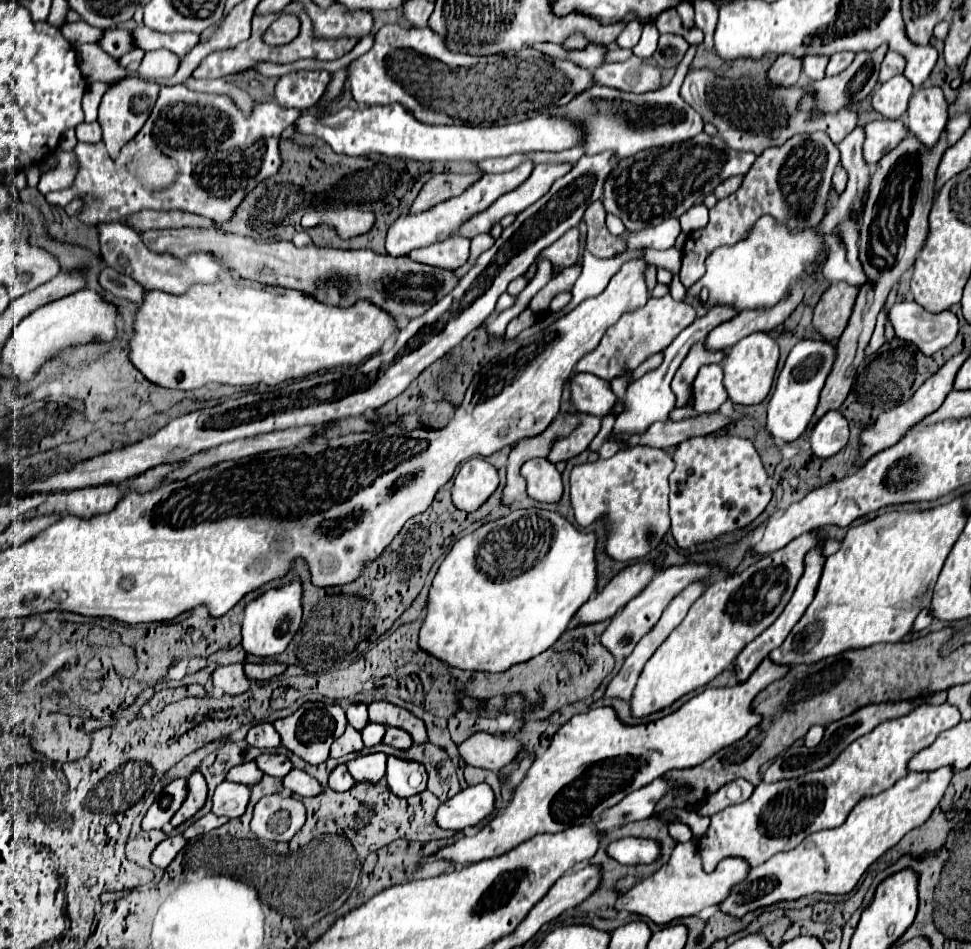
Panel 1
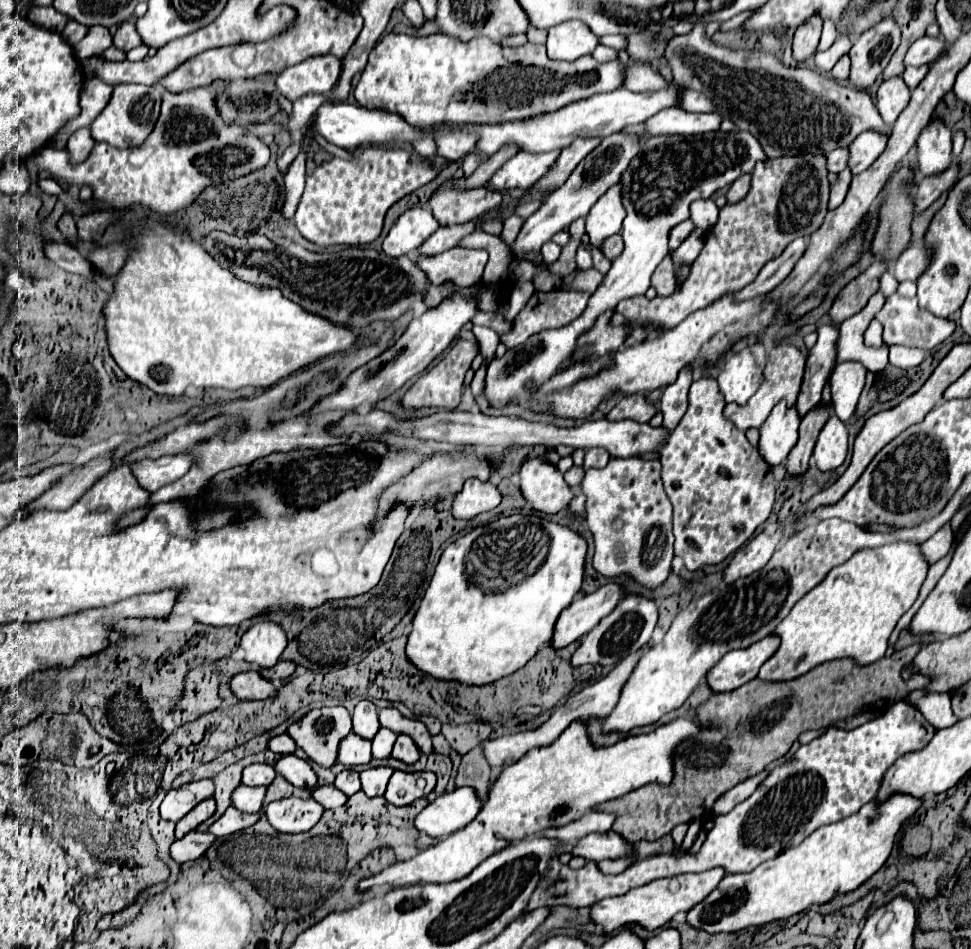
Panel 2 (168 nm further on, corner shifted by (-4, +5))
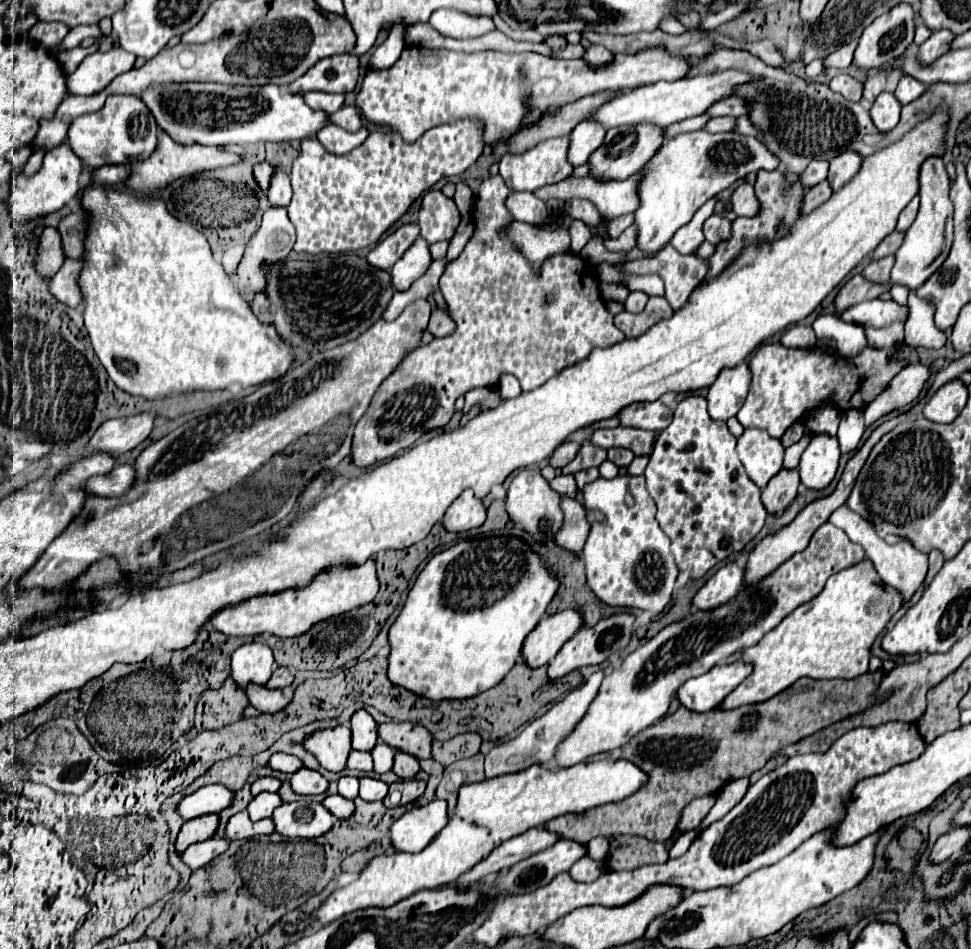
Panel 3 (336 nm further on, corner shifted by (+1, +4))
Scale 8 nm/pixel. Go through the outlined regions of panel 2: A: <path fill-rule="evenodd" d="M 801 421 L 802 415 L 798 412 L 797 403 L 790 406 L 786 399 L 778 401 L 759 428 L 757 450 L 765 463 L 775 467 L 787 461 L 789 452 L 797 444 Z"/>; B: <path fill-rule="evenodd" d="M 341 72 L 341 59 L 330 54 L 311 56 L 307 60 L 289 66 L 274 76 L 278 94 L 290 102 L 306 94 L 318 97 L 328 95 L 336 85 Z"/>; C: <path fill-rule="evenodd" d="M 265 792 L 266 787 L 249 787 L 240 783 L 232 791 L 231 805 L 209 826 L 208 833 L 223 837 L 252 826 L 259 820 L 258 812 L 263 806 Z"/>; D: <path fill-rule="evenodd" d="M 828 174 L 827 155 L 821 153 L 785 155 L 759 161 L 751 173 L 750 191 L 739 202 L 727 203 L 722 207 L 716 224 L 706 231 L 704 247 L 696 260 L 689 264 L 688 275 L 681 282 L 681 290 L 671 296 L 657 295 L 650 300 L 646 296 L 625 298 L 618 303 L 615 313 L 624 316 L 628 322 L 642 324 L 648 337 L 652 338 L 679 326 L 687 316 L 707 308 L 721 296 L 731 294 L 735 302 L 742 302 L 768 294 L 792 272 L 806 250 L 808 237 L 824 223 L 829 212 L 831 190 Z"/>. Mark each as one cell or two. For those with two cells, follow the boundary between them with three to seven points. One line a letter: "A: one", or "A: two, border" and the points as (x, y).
A: one
B: one
C: two, border (231, 805), (240, 810), (257, 813)
D: two, border (807, 238), (796, 237), (776, 257), (770, 259), (753, 280), (731, 294)

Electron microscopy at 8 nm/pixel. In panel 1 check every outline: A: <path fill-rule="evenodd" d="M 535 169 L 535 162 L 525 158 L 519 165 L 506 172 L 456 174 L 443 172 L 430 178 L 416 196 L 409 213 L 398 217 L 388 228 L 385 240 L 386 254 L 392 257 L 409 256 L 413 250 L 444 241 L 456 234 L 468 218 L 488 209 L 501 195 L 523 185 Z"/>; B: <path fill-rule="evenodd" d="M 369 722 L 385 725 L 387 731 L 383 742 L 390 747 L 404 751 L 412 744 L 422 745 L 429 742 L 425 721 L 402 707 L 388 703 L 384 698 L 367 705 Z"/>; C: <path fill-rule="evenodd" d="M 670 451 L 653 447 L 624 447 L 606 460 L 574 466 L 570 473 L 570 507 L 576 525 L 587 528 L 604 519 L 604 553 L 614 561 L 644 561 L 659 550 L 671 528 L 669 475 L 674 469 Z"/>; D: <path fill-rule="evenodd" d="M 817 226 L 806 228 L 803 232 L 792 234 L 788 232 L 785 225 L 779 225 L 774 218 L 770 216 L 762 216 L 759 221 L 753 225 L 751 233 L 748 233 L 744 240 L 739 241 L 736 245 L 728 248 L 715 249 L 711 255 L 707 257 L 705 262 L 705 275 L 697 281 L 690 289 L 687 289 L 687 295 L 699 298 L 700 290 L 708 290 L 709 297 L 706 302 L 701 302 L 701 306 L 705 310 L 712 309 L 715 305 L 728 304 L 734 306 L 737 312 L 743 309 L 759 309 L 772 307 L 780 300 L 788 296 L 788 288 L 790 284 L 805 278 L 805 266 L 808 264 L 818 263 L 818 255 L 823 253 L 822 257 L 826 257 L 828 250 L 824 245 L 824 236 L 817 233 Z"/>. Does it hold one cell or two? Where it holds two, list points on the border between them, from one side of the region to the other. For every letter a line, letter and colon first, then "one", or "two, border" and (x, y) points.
A: two, border (483, 174), (456, 196), (438, 202), (426, 210), (416, 213), (409, 212)
B: two, border (387, 728), (397, 727), (402, 729), (408, 734), (413, 743)
C: one
D: one

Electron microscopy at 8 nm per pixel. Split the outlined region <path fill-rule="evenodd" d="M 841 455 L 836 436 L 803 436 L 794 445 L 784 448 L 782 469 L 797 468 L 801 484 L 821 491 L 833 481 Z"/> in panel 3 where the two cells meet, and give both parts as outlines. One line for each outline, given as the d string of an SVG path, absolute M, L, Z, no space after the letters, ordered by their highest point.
M812 436L797 467L801 484L815 491L829 487L837 473L841 455L836 436Z
M803 436L800 441L794 443L794 445L784 448L783 465L782 469L792 470L799 466L800 458L803 451L807 448L811 442L810 436Z

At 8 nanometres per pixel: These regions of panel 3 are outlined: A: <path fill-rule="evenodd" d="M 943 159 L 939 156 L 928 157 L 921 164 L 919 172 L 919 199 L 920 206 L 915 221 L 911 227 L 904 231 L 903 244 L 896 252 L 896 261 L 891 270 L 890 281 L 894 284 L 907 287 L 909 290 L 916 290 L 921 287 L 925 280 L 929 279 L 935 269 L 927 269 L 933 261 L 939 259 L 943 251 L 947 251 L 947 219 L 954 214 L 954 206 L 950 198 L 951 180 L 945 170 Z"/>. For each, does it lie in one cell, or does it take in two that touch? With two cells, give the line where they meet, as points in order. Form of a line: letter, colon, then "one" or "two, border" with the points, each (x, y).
A: one

